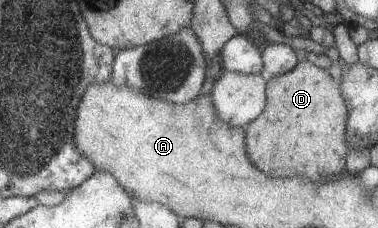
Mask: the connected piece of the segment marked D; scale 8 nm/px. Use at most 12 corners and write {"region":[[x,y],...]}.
{"region":[[308,61],[244,128],[268,177],[345,173],[347,105]]}

